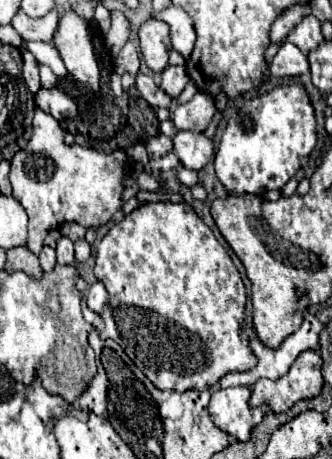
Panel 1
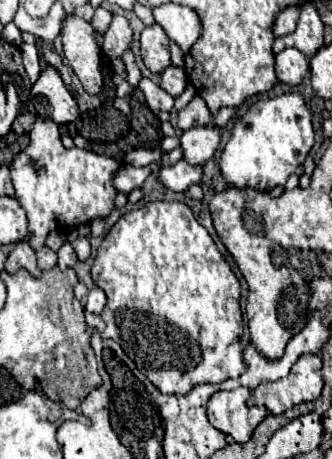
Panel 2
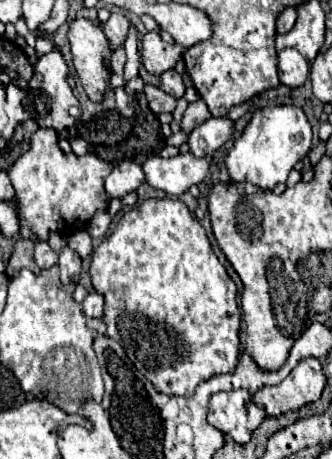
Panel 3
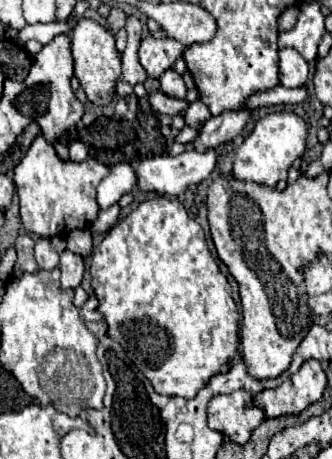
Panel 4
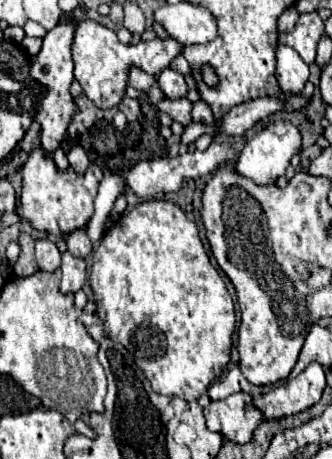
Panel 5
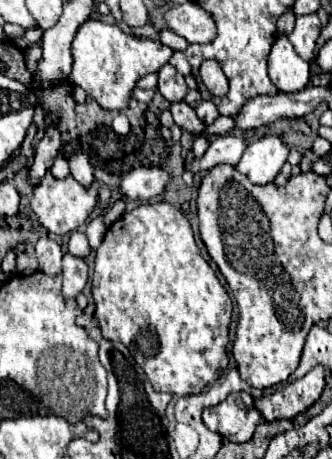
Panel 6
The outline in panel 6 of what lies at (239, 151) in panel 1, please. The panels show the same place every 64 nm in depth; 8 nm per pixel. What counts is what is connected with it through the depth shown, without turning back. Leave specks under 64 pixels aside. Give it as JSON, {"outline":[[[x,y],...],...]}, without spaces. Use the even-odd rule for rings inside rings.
{"outline":[[[264,136],[252,142],[242,154],[236,170],[250,178],[254,184],[270,184],[288,158],[288,148],[278,136]]]}

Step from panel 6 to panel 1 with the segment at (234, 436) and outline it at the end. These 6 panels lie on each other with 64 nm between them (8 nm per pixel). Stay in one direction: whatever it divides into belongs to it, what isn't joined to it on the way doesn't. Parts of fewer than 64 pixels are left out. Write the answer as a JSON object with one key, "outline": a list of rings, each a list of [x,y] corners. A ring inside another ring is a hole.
{"outline":[[[236,386],[236,388],[220,388],[212,394],[208,414],[216,428],[226,434],[232,434],[240,442],[248,442],[254,426],[258,426],[268,412],[266,406],[250,408],[250,388]]]}

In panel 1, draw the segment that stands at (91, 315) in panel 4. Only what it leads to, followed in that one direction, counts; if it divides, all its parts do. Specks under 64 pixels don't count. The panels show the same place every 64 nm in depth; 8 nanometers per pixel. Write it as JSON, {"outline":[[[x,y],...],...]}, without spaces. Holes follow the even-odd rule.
{"outline":[[[94,282],[88,292],[86,292],[86,306],[92,310],[92,312],[102,312],[104,306],[108,303],[108,292],[104,288],[102,282]]]}

